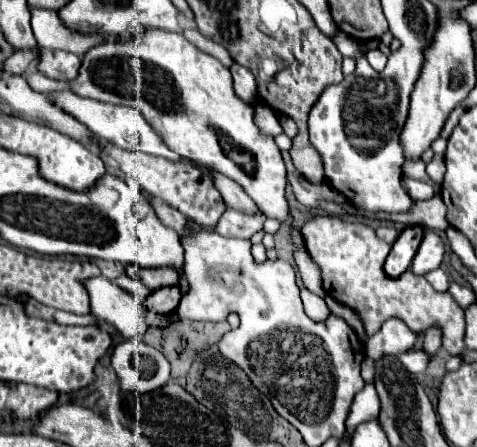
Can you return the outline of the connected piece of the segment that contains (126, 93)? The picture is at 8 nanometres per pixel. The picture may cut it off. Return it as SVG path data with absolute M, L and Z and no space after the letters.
M146 30L128 42L106 42L90 48L80 64L80 72L74 80L50 80L38 70L26 70L26 80L36 92L58 92L70 90L82 98L92 98L106 104L130 106L152 126L152 130L164 140L164 144L180 154L182 158L200 164L200 168L212 168L220 174L226 174L238 182L244 192L256 202L258 210L268 218L278 218L288 224L288 202L284 198L286 188L286 166L282 154L274 142L274 136L262 134L254 122L254 106L240 100L232 88L232 76L226 66L222 66L214 56L204 54L194 44L190 44L182 34L166 30Z

